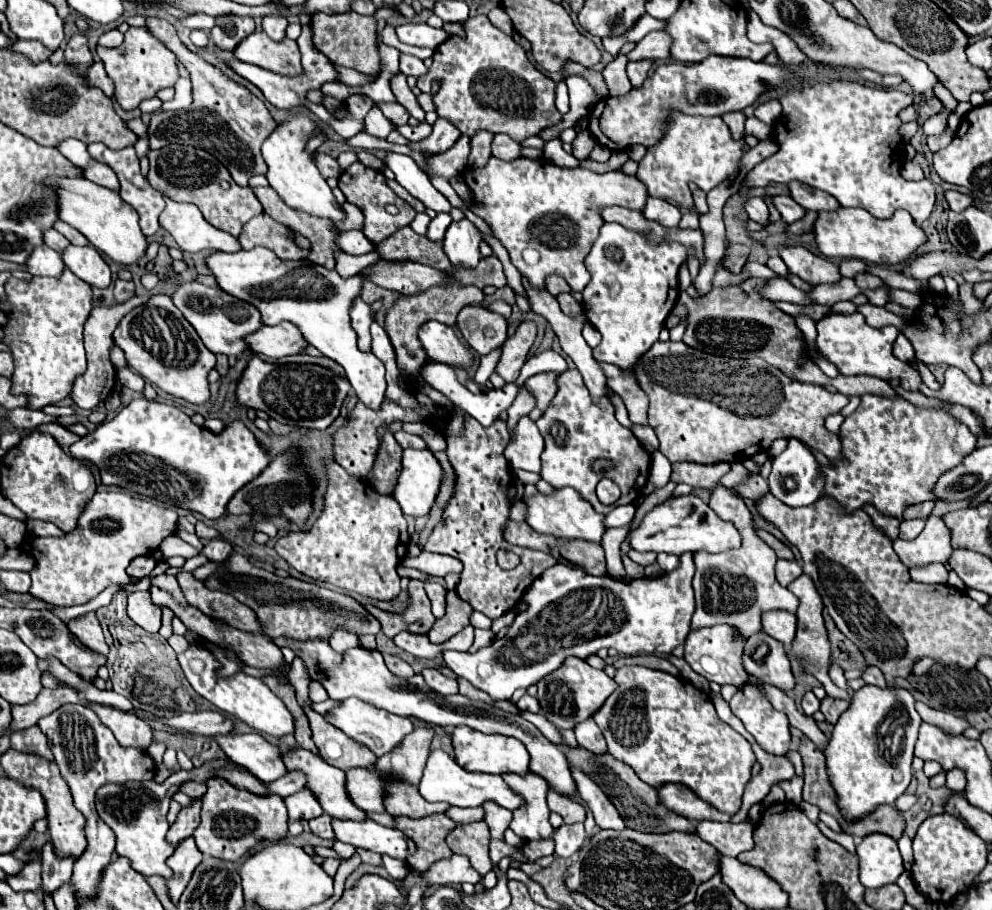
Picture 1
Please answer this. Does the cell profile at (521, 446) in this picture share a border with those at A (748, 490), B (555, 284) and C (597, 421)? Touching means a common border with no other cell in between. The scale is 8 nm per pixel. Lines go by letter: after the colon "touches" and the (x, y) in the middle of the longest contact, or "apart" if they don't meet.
A: apart
B: apart
C: touches (543, 445)

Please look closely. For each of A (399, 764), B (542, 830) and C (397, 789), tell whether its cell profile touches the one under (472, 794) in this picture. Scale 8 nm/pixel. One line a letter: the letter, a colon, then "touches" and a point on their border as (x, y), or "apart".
A: touches (423, 768)
B: touches (512, 791)
C: touches (431, 801)

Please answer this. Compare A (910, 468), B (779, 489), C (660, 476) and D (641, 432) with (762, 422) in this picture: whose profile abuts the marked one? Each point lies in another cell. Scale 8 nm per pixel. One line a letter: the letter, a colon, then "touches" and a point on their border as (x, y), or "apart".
A: touches (841, 450)
B: touches (799, 439)
C: touches (665, 456)
D: touches (656, 434)

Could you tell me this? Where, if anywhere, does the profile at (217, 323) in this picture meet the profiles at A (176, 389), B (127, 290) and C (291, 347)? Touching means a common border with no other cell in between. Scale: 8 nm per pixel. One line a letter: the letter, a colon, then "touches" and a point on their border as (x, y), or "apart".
A: touches (192, 326)
B: apart
C: touches (248, 336)

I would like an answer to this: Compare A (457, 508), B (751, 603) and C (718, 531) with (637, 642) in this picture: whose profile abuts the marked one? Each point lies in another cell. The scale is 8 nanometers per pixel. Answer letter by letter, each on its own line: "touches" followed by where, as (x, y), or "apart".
A: touches (536, 578)
B: touches (693, 590)
C: touches (686, 551)

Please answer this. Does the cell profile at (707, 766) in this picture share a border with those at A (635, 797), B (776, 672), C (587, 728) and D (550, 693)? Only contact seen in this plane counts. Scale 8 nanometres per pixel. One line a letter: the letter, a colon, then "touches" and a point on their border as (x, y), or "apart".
A: touches (631, 768)
B: apart
C: touches (601, 732)
D: touches (607, 697)

